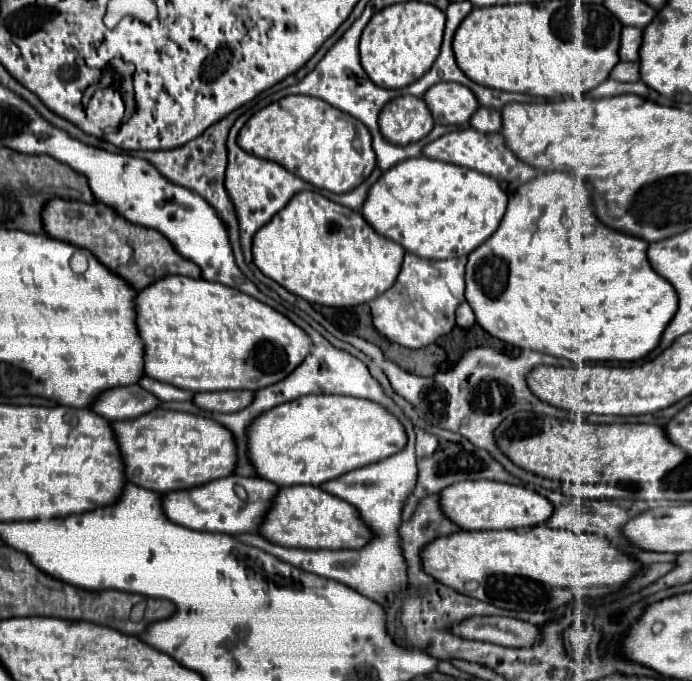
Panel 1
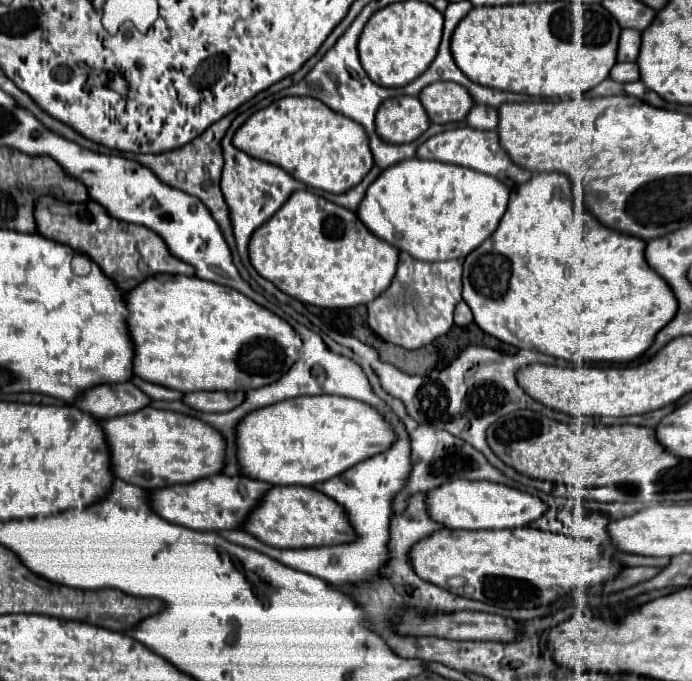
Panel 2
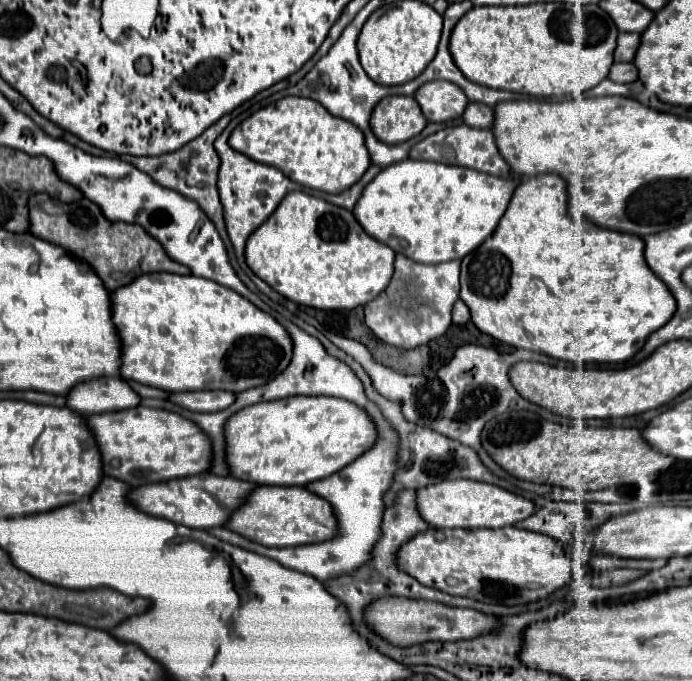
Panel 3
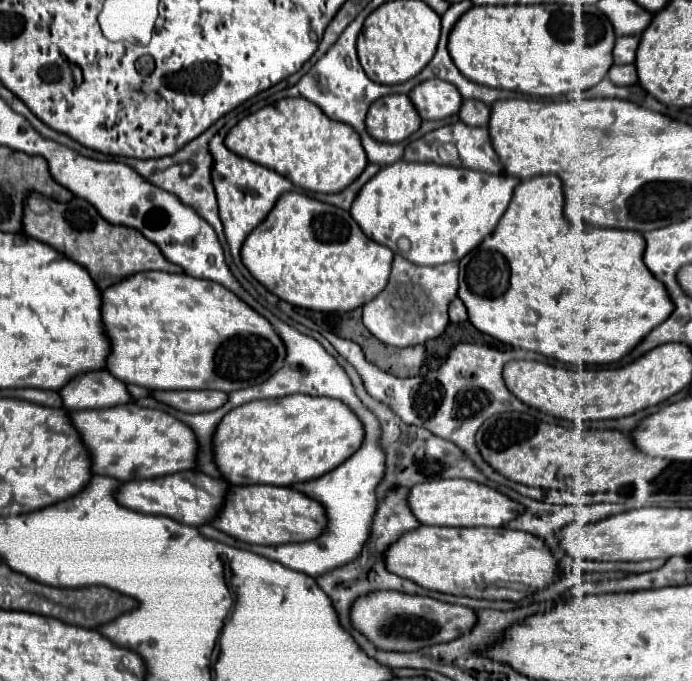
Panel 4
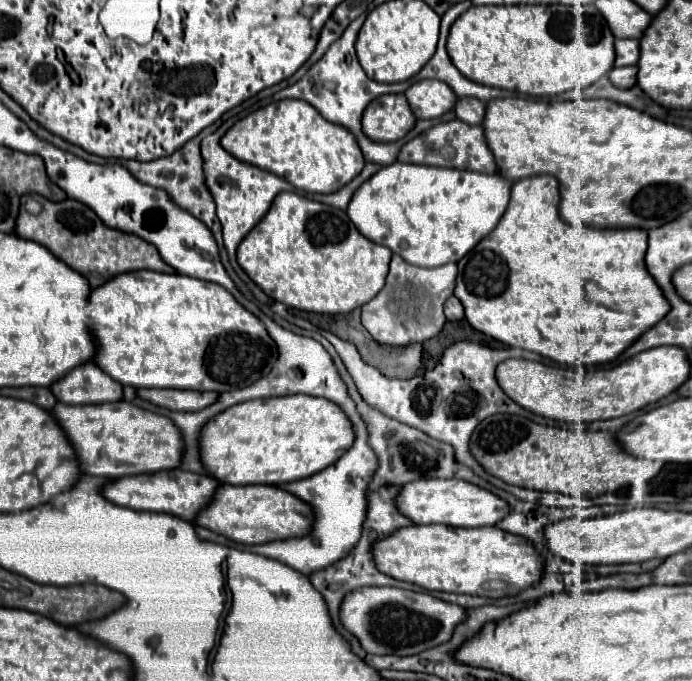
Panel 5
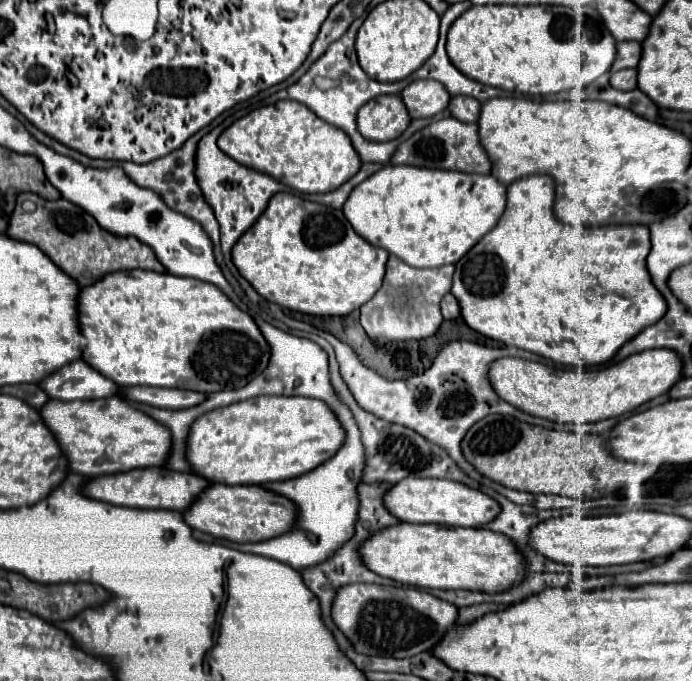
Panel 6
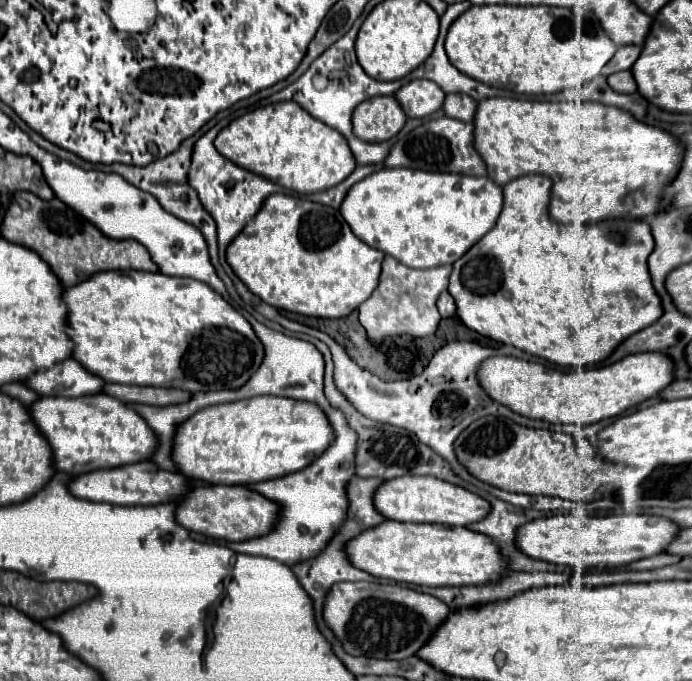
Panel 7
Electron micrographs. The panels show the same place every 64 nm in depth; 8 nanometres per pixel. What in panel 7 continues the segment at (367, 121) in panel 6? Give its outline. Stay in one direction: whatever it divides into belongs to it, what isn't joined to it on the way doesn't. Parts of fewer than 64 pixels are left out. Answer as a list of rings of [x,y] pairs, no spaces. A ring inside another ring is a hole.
[[[378,96],[360,102],[352,112],[352,132],[364,142],[384,142],[394,138],[406,116],[394,96]]]

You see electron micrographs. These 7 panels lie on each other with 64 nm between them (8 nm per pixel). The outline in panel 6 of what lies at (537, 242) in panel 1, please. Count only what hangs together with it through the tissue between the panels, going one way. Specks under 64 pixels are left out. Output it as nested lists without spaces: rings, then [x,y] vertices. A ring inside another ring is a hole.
[[[526,176],[520,180],[514,180],[508,188],[506,188],[506,210],[502,214],[502,218],[498,220],[496,228],[492,232],[488,232],[488,236],[484,236],[464,258],[460,258],[456,262],[456,272],[454,272],[454,280],[452,280],[452,294],[460,304],[460,314],[464,318],[464,322],[492,338],[528,352],[534,352],[538,356],[544,356],[556,364],[564,364],[564,366],[590,366],[590,364],[602,364],[606,360],[610,360],[616,350],[626,344],[628,340],[632,340],[632,336],[636,336],[642,328],[648,328],[648,324],[656,324],[656,320],[660,320],[660,316],[664,316],[666,312],[666,304],[664,298],[660,296],[660,292],[656,292],[650,276],[648,276],[648,268],[646,259],[650,252],[650,232],[648,226],[644,224],[608,224],[602,228],[586,228],[586,230],[576,230],[570,224],[562,224],[556,216],[554,216],[554,180],[550,176]]]

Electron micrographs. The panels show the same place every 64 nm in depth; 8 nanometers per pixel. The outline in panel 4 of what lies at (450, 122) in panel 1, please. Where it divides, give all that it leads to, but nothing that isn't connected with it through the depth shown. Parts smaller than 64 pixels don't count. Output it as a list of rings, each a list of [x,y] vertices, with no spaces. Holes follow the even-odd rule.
[[[438,78],[420,82],[410,90],[408,98],[412,100],[422,120],[448,118],[452,114],[458,114],[462,104],[460,92],[452,84]]]

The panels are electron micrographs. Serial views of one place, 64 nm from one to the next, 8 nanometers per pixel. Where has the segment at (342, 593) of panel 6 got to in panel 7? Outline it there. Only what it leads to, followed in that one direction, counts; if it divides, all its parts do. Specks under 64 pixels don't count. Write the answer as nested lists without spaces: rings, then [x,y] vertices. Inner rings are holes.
[[[340,582],[328,590],[322,618],[352,656],[378,660],[404,660],[414,656],[448,618],[452,608],[430,594],[422,594],[398,584]]]

